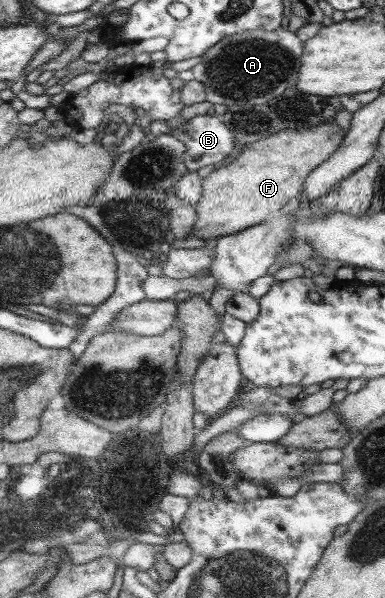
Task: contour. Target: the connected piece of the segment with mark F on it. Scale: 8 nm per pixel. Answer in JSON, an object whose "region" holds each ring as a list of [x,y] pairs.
{"region":[[[323,120],[305,131],[279,131],[261,141],[246,144],[235,160],[222,165],[204,178],[203,198],[195,206],[197,224],[191,235],[203,241],[209,238],[218,239],[258,225],[267,217],[282,211],[298,198],[306,177],[339,147],[344,134],[344,128]]]}

